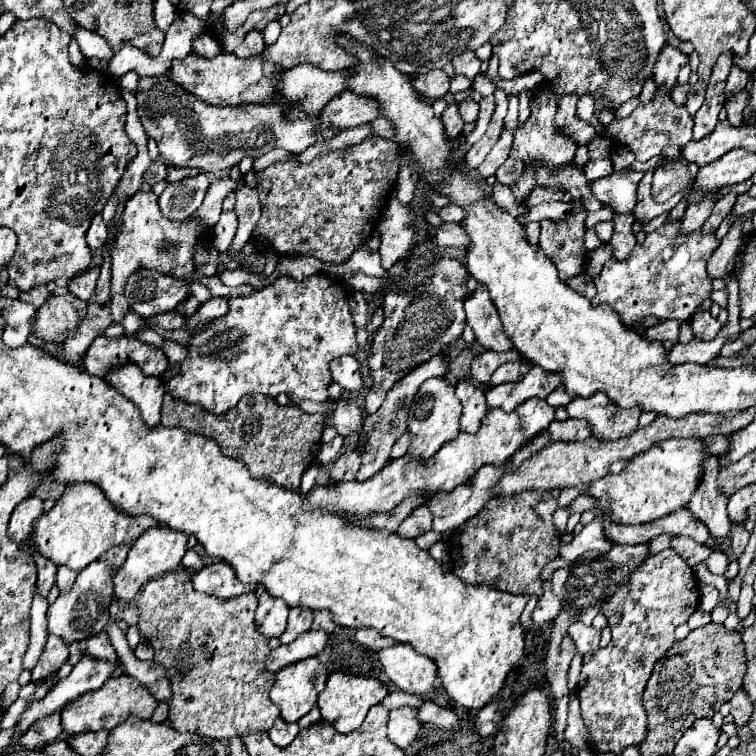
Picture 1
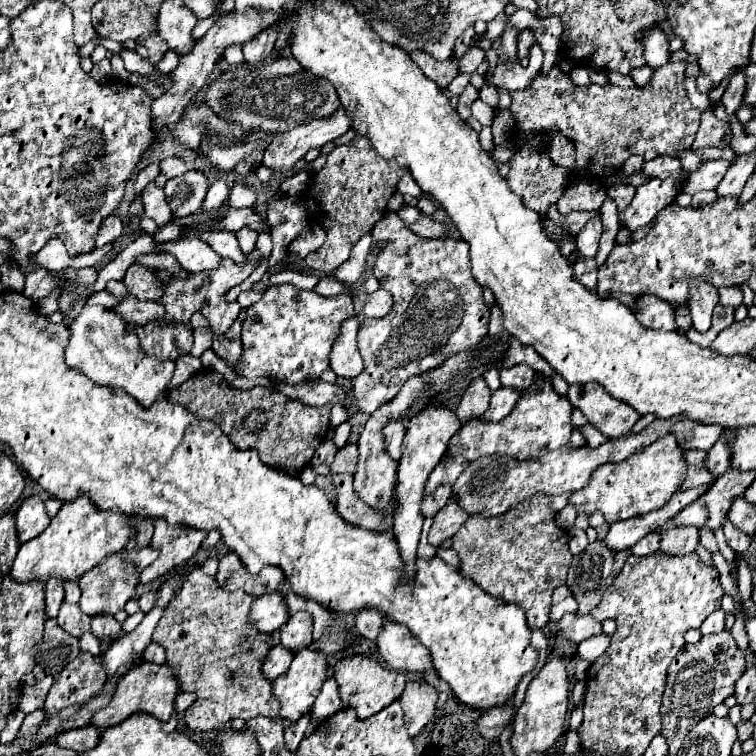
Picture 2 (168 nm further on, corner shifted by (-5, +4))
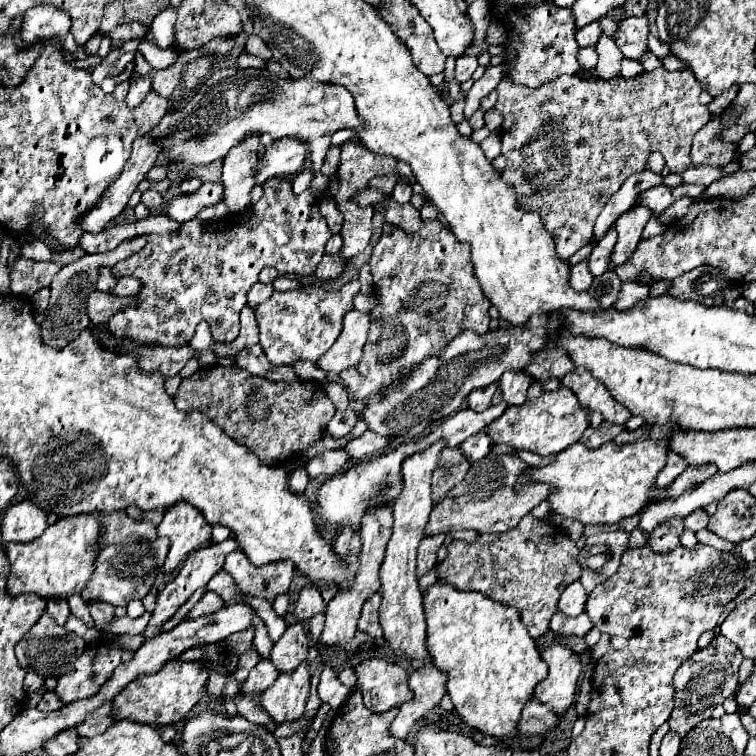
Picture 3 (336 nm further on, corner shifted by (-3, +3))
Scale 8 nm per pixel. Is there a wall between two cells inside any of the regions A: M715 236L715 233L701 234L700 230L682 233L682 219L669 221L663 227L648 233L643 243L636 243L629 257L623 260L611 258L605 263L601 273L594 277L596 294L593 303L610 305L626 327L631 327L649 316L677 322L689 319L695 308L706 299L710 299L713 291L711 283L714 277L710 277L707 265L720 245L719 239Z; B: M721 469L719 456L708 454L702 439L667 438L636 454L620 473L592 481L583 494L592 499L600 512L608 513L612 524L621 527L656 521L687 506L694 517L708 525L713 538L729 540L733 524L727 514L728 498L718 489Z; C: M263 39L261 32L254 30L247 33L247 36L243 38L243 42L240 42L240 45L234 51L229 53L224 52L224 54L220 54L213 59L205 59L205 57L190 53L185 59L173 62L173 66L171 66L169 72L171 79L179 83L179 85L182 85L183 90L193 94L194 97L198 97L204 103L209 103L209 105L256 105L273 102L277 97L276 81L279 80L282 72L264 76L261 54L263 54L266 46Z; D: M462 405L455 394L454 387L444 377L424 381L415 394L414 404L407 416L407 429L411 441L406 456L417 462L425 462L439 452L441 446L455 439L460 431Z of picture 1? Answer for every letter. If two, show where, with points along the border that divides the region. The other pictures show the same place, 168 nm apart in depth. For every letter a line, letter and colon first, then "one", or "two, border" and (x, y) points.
A: one
B: two, border (708, 454), (702, 460), (700, 480), (687, 501), (687, 505)
C: two, border (231, 52), (240, 58), (260, 55)
D: one

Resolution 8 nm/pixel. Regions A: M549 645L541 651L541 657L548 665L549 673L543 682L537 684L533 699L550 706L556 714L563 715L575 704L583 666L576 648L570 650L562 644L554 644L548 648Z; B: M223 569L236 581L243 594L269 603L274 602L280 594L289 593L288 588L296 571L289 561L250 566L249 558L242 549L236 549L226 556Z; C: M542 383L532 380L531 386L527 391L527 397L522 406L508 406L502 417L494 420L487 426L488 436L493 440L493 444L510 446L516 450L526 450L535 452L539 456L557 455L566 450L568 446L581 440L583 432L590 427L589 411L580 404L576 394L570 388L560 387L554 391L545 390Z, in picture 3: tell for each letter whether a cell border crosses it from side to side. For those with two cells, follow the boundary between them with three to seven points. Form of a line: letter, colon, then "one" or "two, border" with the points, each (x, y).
A: one
B: one
C: one

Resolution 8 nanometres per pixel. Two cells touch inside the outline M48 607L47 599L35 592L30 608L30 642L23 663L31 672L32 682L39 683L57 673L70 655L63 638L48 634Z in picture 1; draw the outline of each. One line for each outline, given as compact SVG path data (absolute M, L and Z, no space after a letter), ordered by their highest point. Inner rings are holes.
M38 592L33 596L30 608L30 642L25 652L23 667L32 672L48 639L47 610L49 602Z
M48 634L48 639L37 665L30 673L32 682L41 682L54 675L68 661L70 652L67 643L58 635Z

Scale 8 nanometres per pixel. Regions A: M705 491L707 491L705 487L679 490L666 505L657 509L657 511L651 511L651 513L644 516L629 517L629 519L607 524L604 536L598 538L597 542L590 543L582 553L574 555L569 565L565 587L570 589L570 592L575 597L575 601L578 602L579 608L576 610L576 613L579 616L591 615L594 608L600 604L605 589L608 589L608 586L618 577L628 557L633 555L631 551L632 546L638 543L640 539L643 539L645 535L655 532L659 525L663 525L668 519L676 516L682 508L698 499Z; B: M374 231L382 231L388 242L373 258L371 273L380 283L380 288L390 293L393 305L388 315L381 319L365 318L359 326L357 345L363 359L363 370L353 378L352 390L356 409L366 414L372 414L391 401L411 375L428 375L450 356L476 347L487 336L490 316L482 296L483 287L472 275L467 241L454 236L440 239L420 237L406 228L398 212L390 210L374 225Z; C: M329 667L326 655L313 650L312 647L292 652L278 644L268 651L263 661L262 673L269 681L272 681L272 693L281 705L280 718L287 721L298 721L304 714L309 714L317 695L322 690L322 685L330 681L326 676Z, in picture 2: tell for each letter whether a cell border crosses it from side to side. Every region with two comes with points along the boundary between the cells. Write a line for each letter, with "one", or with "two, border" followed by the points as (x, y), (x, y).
A: two, border (597, 542), (600, 541), (610, 549), (630, 549)
B: one
C: two, border (296, 652), (289, 667), (273, 682)

